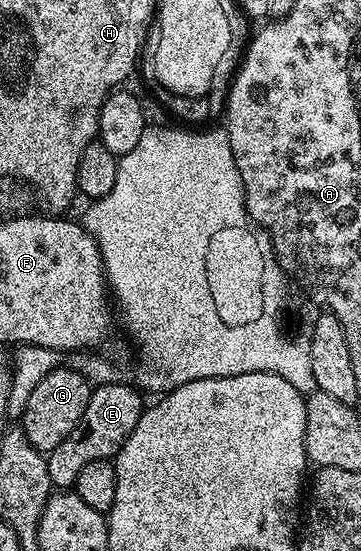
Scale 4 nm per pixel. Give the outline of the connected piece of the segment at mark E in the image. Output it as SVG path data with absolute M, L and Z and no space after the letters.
M117 383L96 385L92 389L90 400L87 402L83 416L79 418L78 425L67 434L67 438L64 438L59 446L48 452L46 466L54 489L72 489L76 485L79 470L83 470L87 462L116 457L123 442L127 442L131 430L135 430L143 411L141 396L132 383L131 385Z

